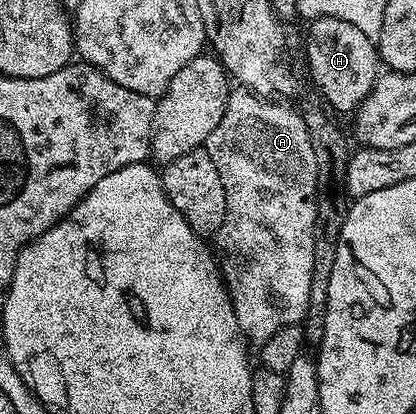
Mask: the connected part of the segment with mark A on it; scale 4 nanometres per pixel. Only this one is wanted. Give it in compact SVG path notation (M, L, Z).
M237 87L229 91L226 114L222 114L222 122L214 126L206 145L226 190L226 218L214 237L214 255L228 288L238 326L249 341L255 342L268 340L272 334L278 334L282 326L300 324L310 302L316 204L322 187L306 124L301 113L288 104L291 103L277 102Z

